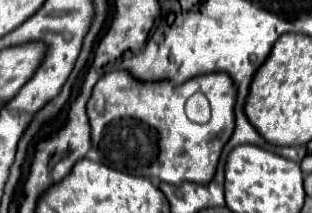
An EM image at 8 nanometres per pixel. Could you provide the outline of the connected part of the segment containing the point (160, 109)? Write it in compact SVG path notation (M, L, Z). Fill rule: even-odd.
M110 71L94 85L86 103L92 139L88 159L170 185L182 181L206 183L214 177L222 147L234 131L234 103L236 89L226 73L200 75L184 85L172 85L166 81L140 83L126 71ZM194 93L204 93L210 101L212 117L204 125L192 123L184 113L184 105Z

